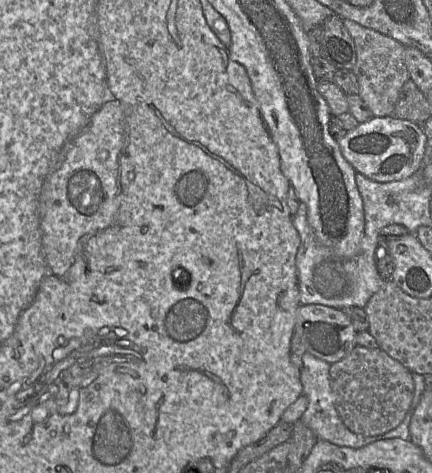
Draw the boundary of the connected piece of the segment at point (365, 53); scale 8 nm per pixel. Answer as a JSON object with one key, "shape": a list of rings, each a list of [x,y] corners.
{"shape":[[[343,19],[343,22],[355,44],[356,64],[352,71],[358,80],[358,95],[368,106],[373,117],[391,116],[400,91],[410,78],[404,62],[406,46],[392,37],[364,27],[352,20]]]}

